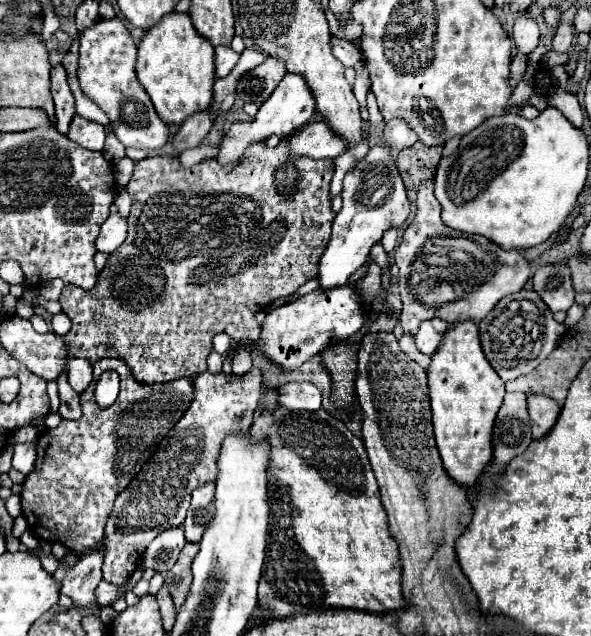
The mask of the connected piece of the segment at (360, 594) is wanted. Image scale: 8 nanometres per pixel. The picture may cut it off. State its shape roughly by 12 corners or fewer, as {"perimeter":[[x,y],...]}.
{"perimeter":[[262,411],[276,619],[394,613],[402,595],[362,439]]}

